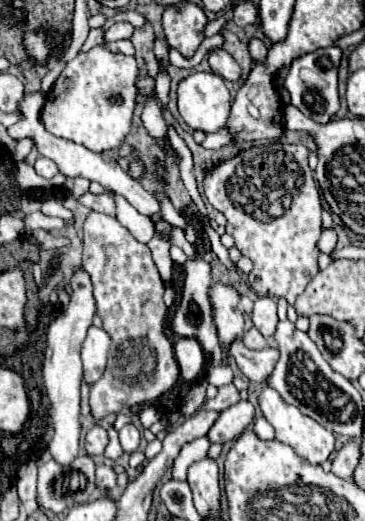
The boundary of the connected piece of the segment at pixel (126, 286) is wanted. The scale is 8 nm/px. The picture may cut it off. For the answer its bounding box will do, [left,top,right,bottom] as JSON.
[82,211,180,419]

